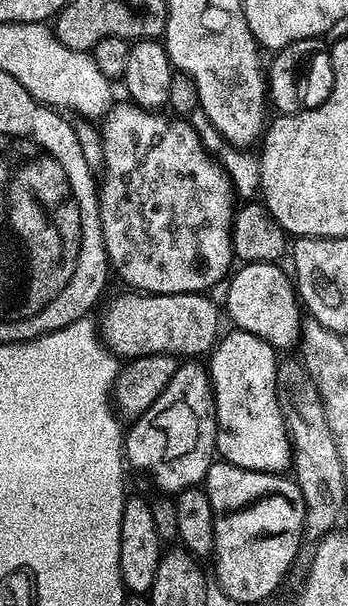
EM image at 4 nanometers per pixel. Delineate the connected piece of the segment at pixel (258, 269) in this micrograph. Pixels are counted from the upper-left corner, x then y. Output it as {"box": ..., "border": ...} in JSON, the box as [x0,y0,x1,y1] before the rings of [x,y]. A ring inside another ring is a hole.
{"box":[223,261,303,351],"border":[[[251,261],[242,264],[228,278],[227,286],[229,290],[225,293],[225,305],[223,301],[223,309],[234,322],[232,323],[236,328],[247,331],[251,335],[259,335],[259,339],[263,339],[267,344],[272,345],[278,351],[284,351],[298,344],[301,339],[301,323],[303,318],[303,305],[299,300],[297,290],[295,288],[295,281],[288,272],[281,270],[280,264],[272,261]]]}

